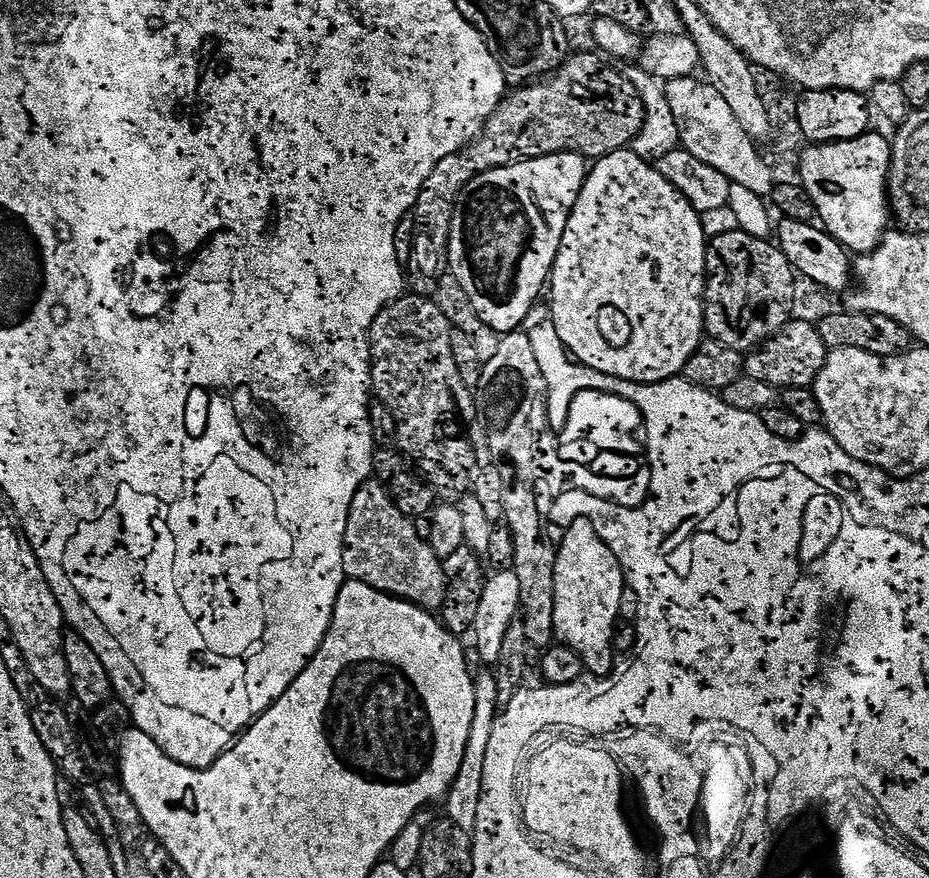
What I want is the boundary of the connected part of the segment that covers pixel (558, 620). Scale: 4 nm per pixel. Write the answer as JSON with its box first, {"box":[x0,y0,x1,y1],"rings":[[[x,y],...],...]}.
{"box":[554,516,626,676],"rings":[[[577,516],[565,527],[554,562],[554,630],[561,645],[576,651],[593,676],[607,676],[616,657],[611,640],[616,636],[616,619],[624,604],[626,583],[619,560],[598,536],[594,523]]]}

